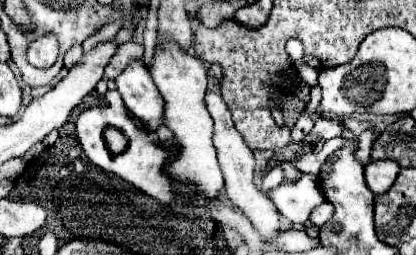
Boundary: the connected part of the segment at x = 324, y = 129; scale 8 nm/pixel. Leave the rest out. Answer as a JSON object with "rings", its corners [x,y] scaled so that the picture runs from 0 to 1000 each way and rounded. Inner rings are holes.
{"rings":[[[772,459],[757,475],[757,498],[748,506],[748,529],[733,537],[719,569],[728,584],[728,600],[748,592],[752,569],[767,553],[767,545],[796,545],[796,537],[815,537],[820,522],[829,514],[829,482],[820,467],[791,467],[791,459]]]}

